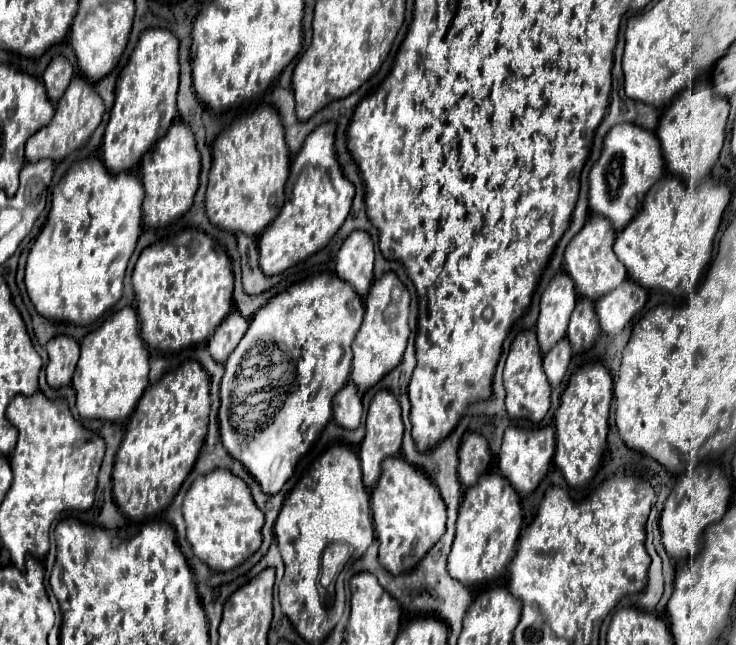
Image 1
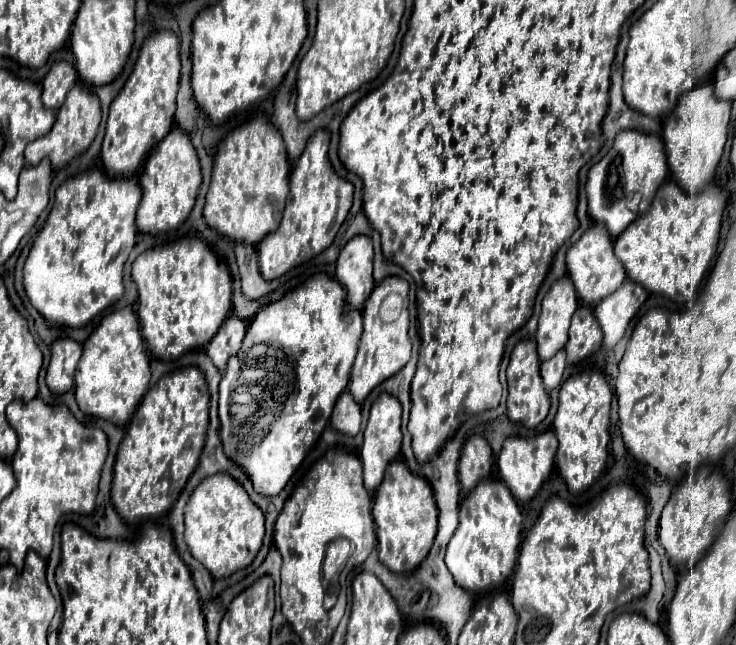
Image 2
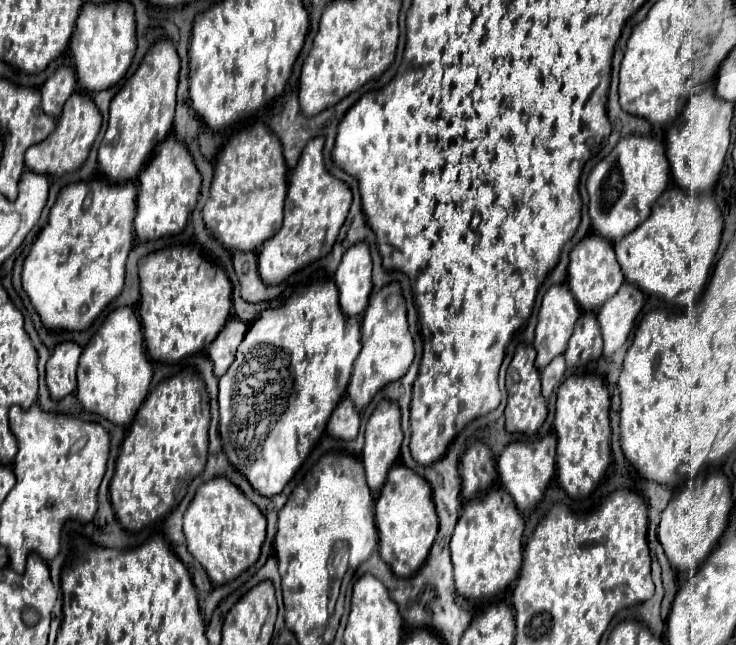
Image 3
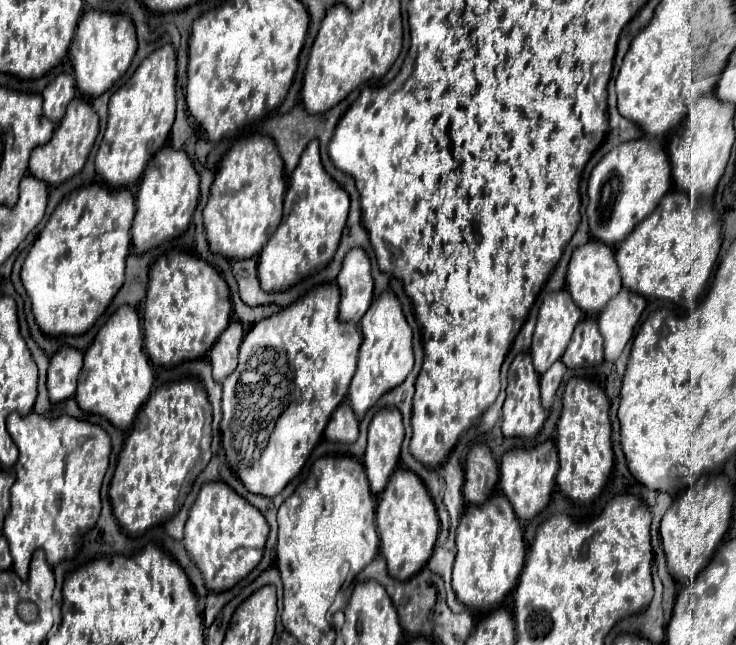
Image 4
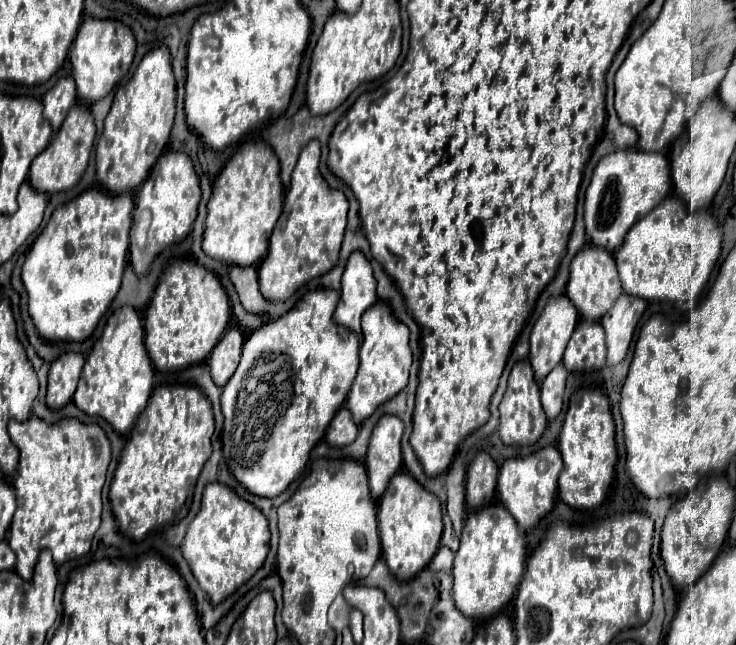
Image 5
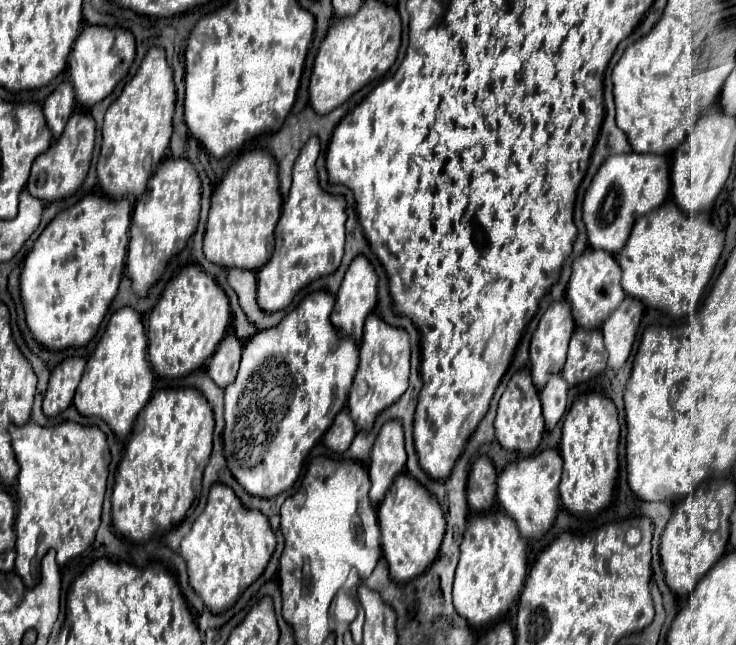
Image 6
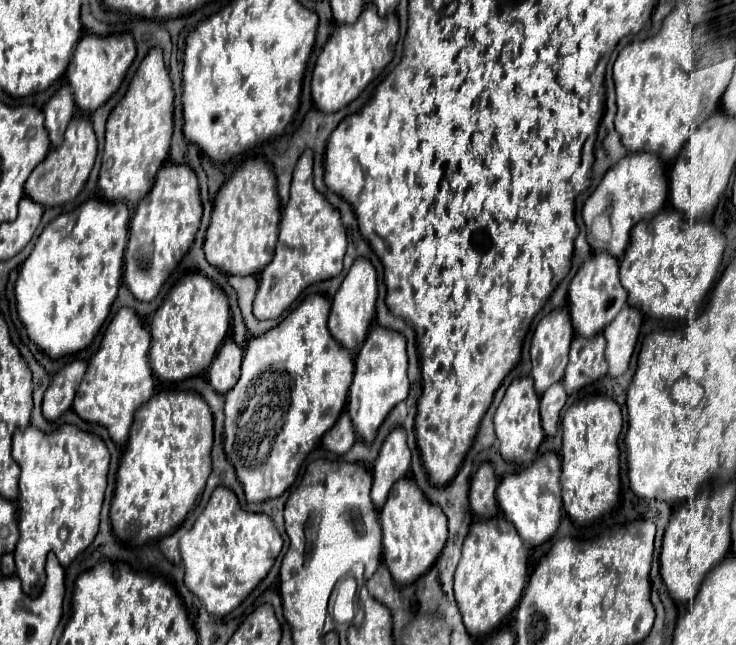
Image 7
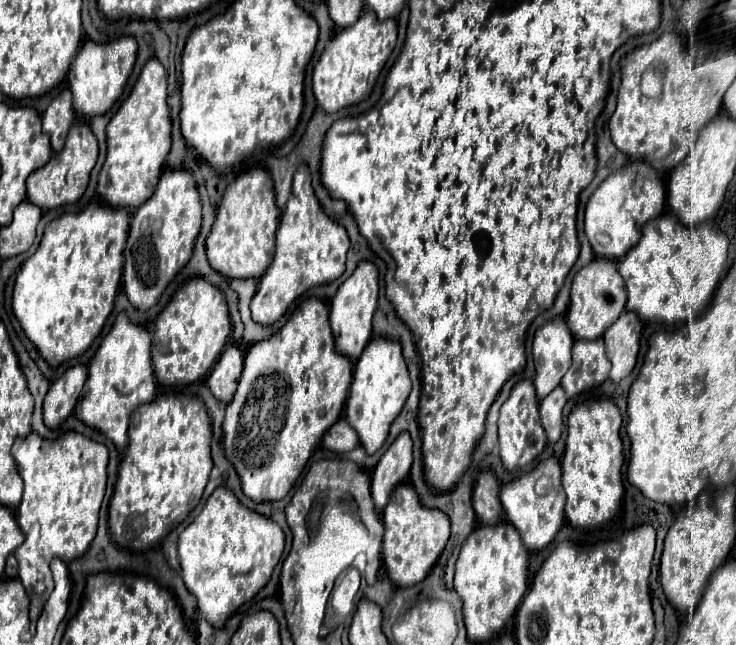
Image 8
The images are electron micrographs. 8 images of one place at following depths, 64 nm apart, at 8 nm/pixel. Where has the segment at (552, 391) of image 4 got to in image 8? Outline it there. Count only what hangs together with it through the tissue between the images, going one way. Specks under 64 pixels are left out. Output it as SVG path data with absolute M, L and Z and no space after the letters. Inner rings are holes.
M560 386L540 402L540 418L542 418L542 426L548 434L548 442L558 442L558 438L562 436L564 404L566 404L566 396Z

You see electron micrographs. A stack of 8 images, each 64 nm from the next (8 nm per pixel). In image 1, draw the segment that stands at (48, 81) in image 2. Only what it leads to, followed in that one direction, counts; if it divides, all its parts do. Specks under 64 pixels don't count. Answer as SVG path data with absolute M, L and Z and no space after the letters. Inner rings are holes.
M56 56L46 72L44 72L44 86L46 86L46 96L50 102L58 102L62 94L66 92L68 84L74 80L76 70L70 66L70 62L64 56Z

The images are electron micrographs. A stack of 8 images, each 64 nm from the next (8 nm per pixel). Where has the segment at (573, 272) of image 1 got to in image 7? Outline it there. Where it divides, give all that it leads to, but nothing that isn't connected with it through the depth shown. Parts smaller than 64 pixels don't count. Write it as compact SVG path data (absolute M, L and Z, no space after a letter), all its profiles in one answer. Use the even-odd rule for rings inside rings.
M592 252L570 282L568 310L574 332L584 338L600 334L624 306L626 306L626 292L618 278L618 260L614 256L608 256L608 252Z

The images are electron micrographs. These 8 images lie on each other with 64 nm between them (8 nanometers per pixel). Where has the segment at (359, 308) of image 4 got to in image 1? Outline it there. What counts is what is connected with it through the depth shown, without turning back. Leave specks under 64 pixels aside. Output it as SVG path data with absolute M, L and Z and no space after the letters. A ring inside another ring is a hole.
M356 230L344 240L336 256L336 276L348 282L360 298L366 298L374 282L372 268L374 268L374 244L366 232Z

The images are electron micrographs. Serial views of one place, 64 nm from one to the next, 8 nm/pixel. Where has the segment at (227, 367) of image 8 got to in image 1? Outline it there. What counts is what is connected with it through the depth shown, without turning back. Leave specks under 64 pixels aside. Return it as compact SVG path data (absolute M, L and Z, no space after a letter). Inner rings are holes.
M232 312L230 316L226 316L220 328L216 328L216 332L212 334L212 340L208 340L210 356L218 364L224 364L228 354L238 346L246 330L248 330L248 320L244 320L238 312Z

